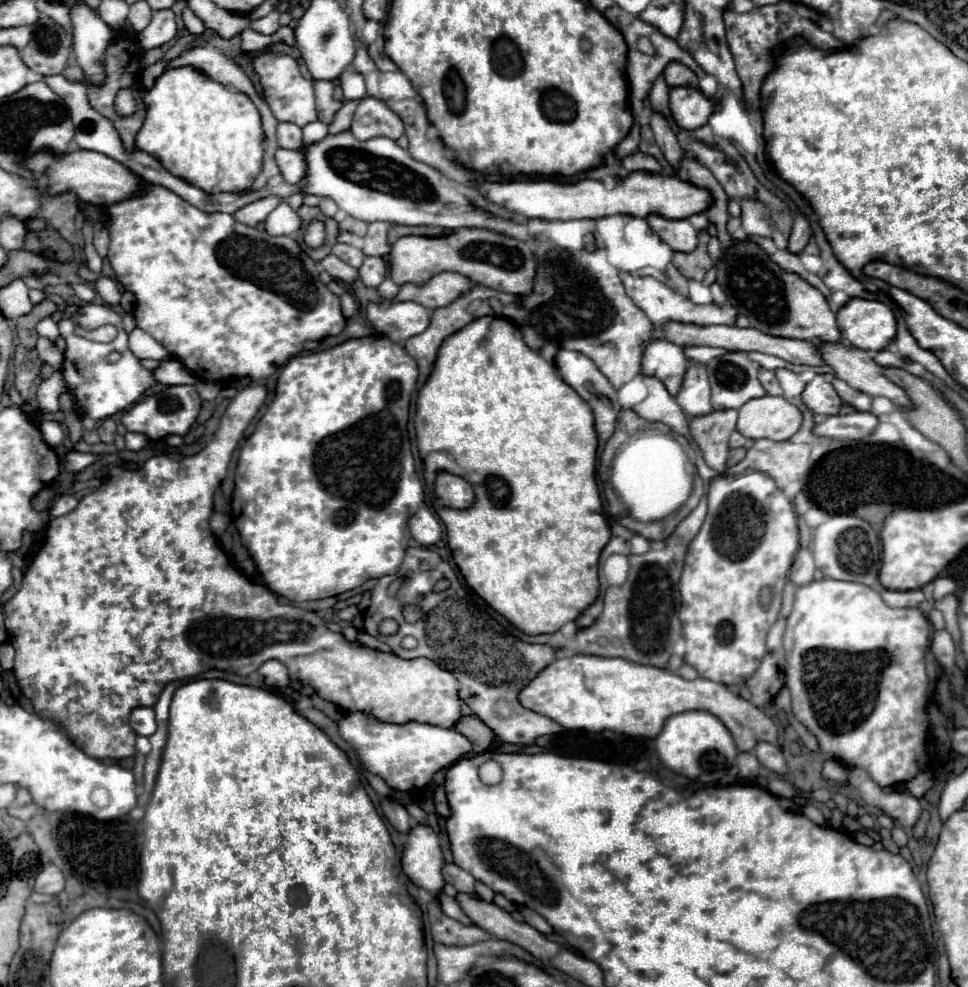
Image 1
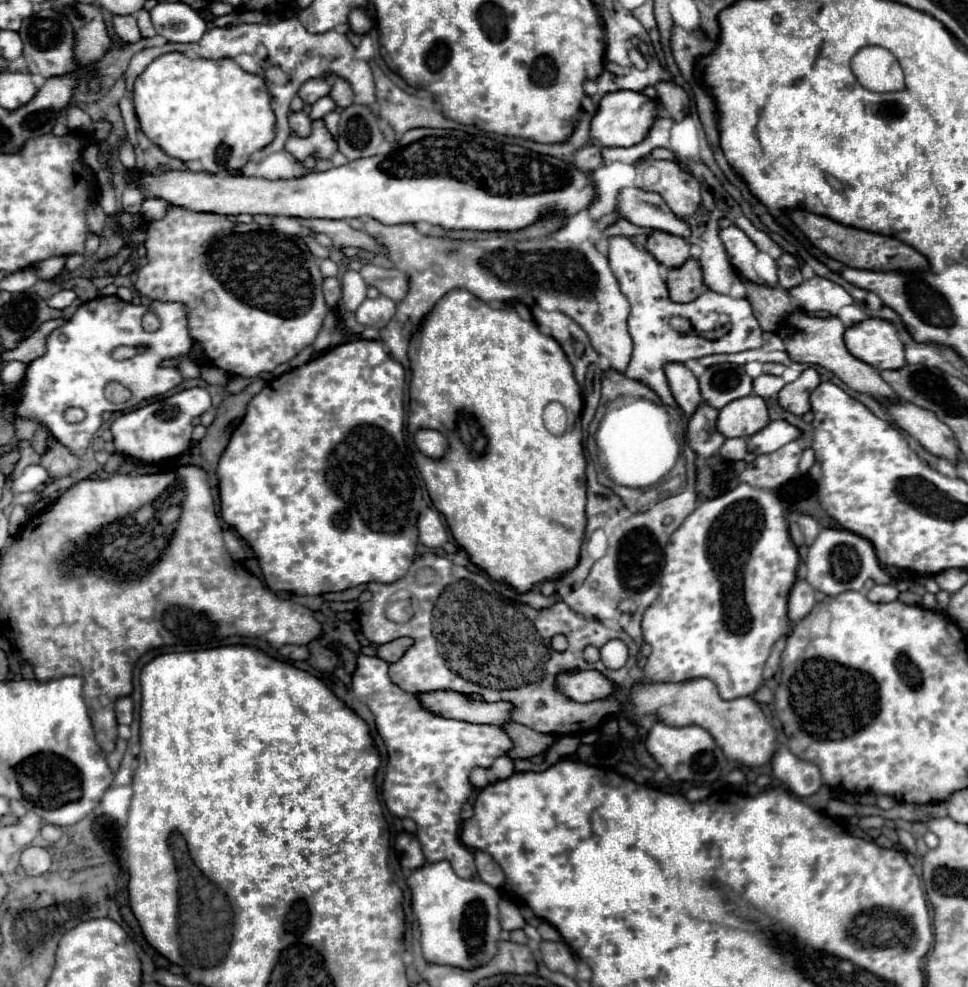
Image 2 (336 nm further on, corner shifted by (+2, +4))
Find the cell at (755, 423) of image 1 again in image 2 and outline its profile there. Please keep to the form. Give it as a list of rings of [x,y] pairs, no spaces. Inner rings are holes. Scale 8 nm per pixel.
[[[752,393],[722,407],[716,427],[724,437],[750,437],[764,429],[768,423],[770,417],[766,401]]]

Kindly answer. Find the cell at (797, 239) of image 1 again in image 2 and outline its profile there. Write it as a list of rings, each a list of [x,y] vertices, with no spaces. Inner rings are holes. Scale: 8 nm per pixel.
[[[782,253],[778,259],[778,285],[782,289],[794,287],[796,283],[802,281],[802,273],[798,269],[798,261],[790,253]]]

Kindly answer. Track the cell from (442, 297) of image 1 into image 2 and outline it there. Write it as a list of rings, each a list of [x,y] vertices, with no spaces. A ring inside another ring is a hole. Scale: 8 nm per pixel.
[[[364,265],[360,269],[360,275],[368,285],[374,285],[380,293],[384,293],[396,303],[400,303],[406,297],[408,277],[400,269],[382,269],[376,265]]]

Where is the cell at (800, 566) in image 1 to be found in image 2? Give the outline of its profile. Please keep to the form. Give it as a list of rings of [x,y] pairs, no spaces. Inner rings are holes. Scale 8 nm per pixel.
[[[796,581],[792,591],[790,591],[790,599],[788,599],[788,617],[790,621],[800,621],[804,615],[808,615],[812,611],[812,607],[816,605],[814,599],[814,587],[808,581]]]

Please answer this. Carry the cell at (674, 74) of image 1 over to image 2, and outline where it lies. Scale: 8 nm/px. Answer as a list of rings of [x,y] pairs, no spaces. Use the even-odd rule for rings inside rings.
[[[660,81],[660,83],[656,83],[656,91],[658,91],[658,99],[660,99],[662,107],[668,111],[668,115],[674,121],[680,121],[688,113],[690,97],[680,85],[670,83],[670,81]]]

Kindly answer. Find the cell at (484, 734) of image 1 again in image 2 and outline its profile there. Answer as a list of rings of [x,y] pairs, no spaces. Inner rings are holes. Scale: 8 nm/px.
[[[512,721],[504,723],[502,729],[514,743],[514,747],[508,753],[510,759],[528,759],[538,753],[544,753],[554,741],[552,735],[540,735],[540,733],[528,729],[520,723],[512,723]]]

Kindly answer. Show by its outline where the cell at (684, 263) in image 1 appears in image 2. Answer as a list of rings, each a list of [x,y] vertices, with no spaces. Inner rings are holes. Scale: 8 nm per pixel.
[[[688,259],[680,267],[668,269],[670,299],[676,303],[688,303],[704,293],[704,277],[696,259]]]

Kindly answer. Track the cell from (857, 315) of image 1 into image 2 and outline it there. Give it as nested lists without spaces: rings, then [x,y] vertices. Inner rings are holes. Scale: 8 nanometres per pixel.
[[[870,317],[848,327],[844,343],[852,355],[876,369],[896,369],[906,363],[898,331],[886,319]]]

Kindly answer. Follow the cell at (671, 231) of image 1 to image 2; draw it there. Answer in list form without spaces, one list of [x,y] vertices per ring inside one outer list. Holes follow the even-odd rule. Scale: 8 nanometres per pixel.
[[[652,231],[648,235],[646,249],[666,267],[680,267],[690,257],[690,243],[664,231]]]

